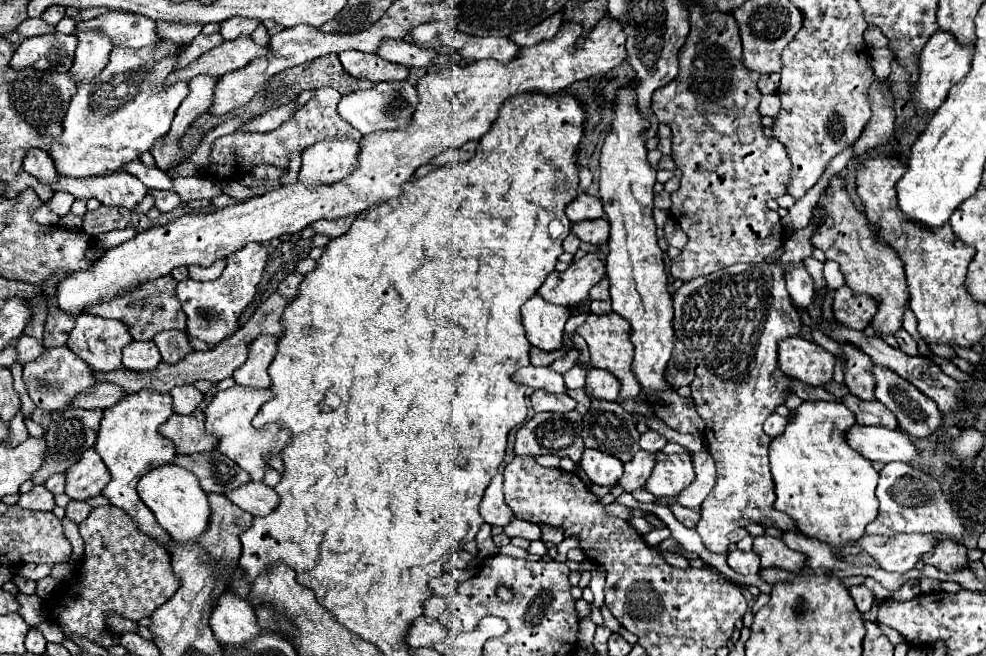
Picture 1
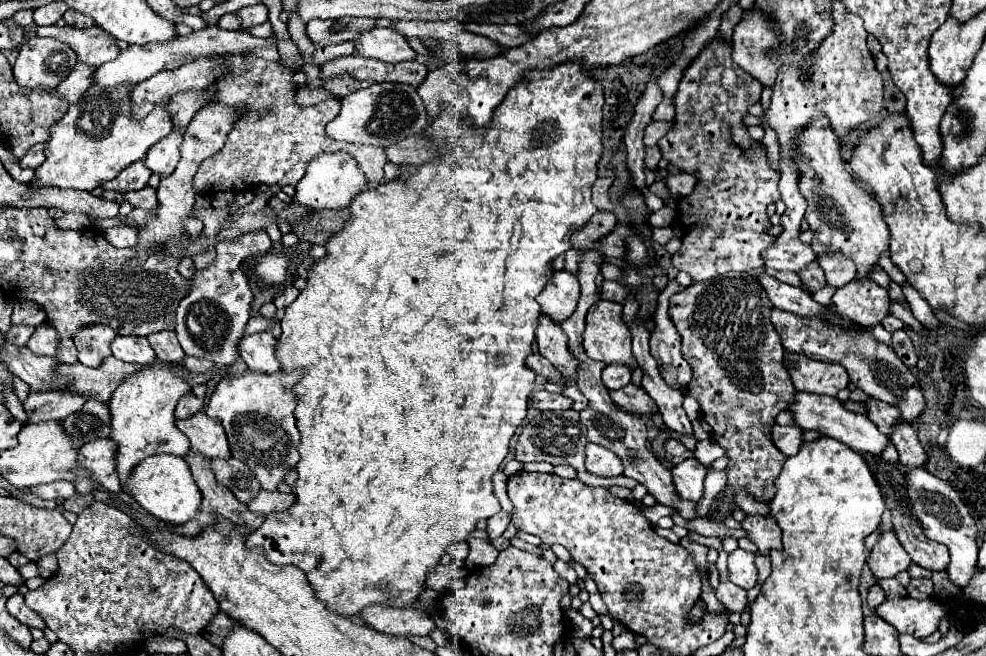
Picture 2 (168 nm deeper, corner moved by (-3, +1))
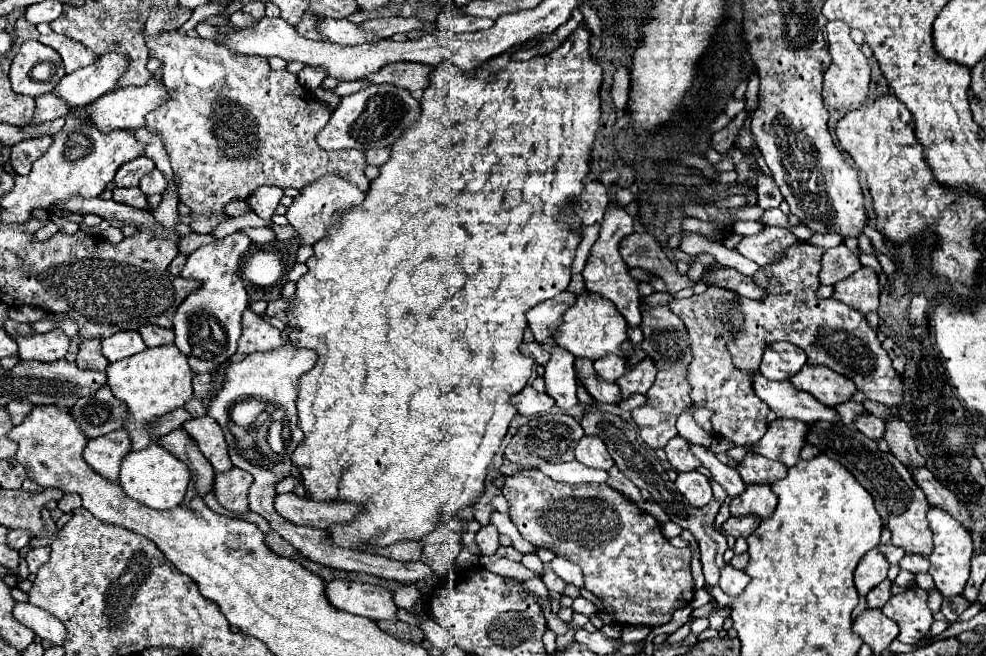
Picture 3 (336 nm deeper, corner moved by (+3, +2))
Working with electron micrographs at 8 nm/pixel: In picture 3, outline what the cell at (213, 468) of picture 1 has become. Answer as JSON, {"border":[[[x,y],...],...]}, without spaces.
{"border":[[[239,468],[217,472],[215,474],[215,498],[227,510],[245,512],[249,510],[247,492],[249,492],[251,482],[253,482],[253,476]]]}

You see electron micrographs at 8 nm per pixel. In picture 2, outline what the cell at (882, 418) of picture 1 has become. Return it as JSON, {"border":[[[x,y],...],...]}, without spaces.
{"border":[[[897,425],[893,435],[891,435],[891,443],[897,447],[899,451],[899,463],[905,465],[907,469],[913,467],[925,467],[927,463],[927,453],[921,447],[917,433],[911,425]]]}

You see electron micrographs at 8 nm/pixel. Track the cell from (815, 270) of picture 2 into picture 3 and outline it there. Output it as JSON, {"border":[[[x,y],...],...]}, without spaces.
{"border":[[[793,244],[781,262],[763,266],[753,280],[767,290],[765,300],[739,298],[745,324],[741,334],[729,344],[733,364],[745,372],[759,372],[763,350],[767,344],[787,340],[807,352],[807,364],[829,366],[843,376],[849,376],[857,390],[867,398],[883,402],[889,408],[899,406],[903,400],[903,380],[893,370],[891,358],[881,346],[877,332],[869,328],[865,316],[839,300],[819,300],[815,290],[819,288],[819,258],[825,250],[809,244]]]}

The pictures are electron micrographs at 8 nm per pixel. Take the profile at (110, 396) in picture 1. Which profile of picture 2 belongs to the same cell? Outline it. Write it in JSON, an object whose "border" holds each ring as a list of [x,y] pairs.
{"border":[[[29,393],[23,409],[27,413],[29,423],[41,421],[63,421],[67,415],[79,411],[89,397],[75,395],[75,393]]]}

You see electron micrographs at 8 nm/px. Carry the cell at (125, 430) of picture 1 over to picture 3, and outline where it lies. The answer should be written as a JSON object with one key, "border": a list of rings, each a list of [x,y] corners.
{"border":[[[175,344],[145,348],[145,352],[139,352],[137,356],[107,366],[107,386],[111,388],[113,396],[127,408],[123,428],[129,432],[131,450],[143,450],[159,442],[159,438],[151,434],[151,424],[167,412],[183,406],[193,396],[191,380],[193,370],[187,364],[185,354],[181,354]]]}

